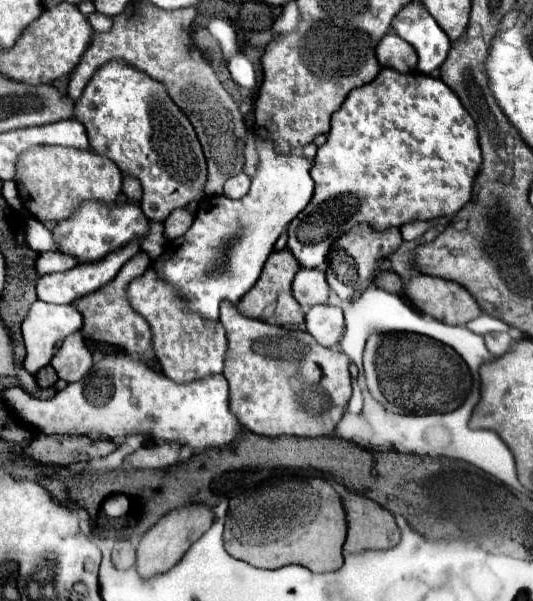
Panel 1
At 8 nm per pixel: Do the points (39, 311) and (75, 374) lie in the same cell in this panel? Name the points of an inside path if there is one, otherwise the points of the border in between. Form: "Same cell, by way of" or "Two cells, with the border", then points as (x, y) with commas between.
Two cells, with the border (62, 342), (70, 334), (73, 334), (77, 331), (81, 331)

